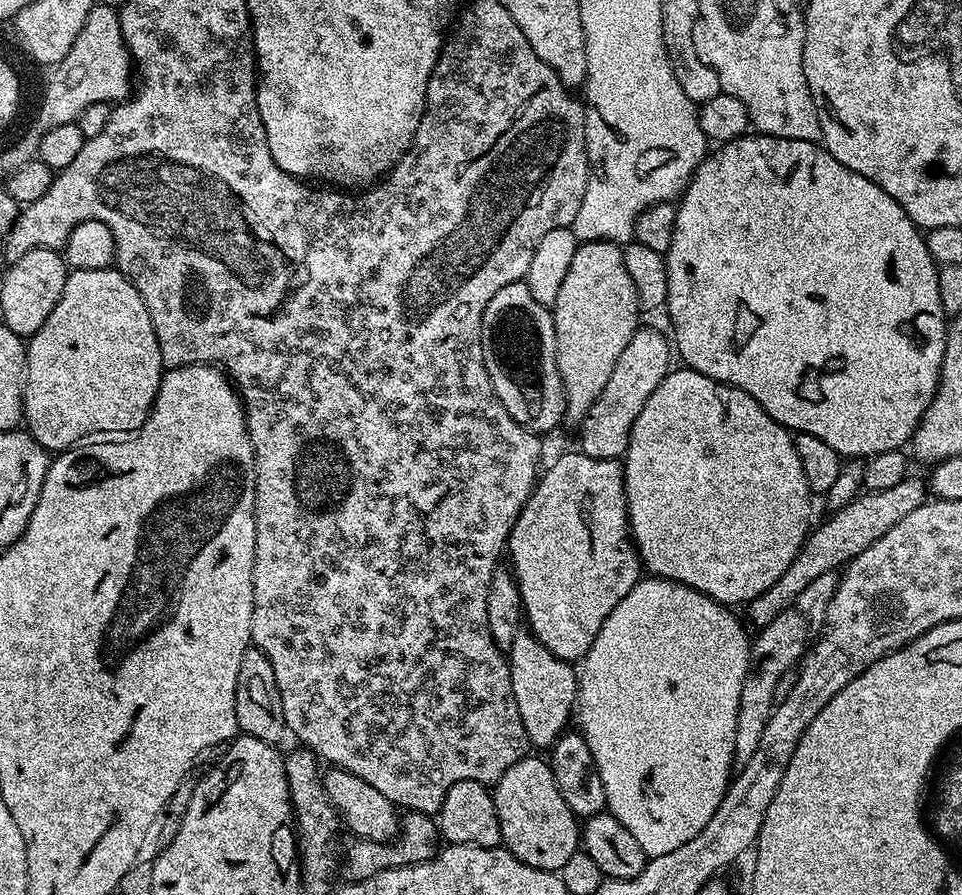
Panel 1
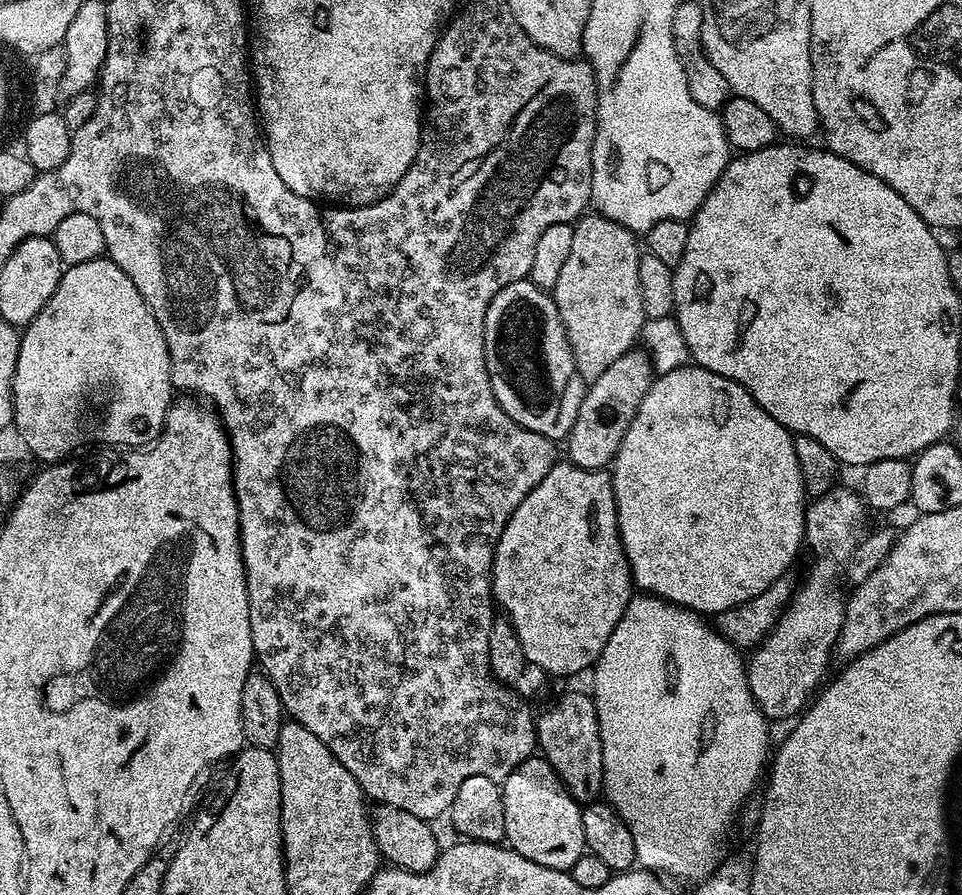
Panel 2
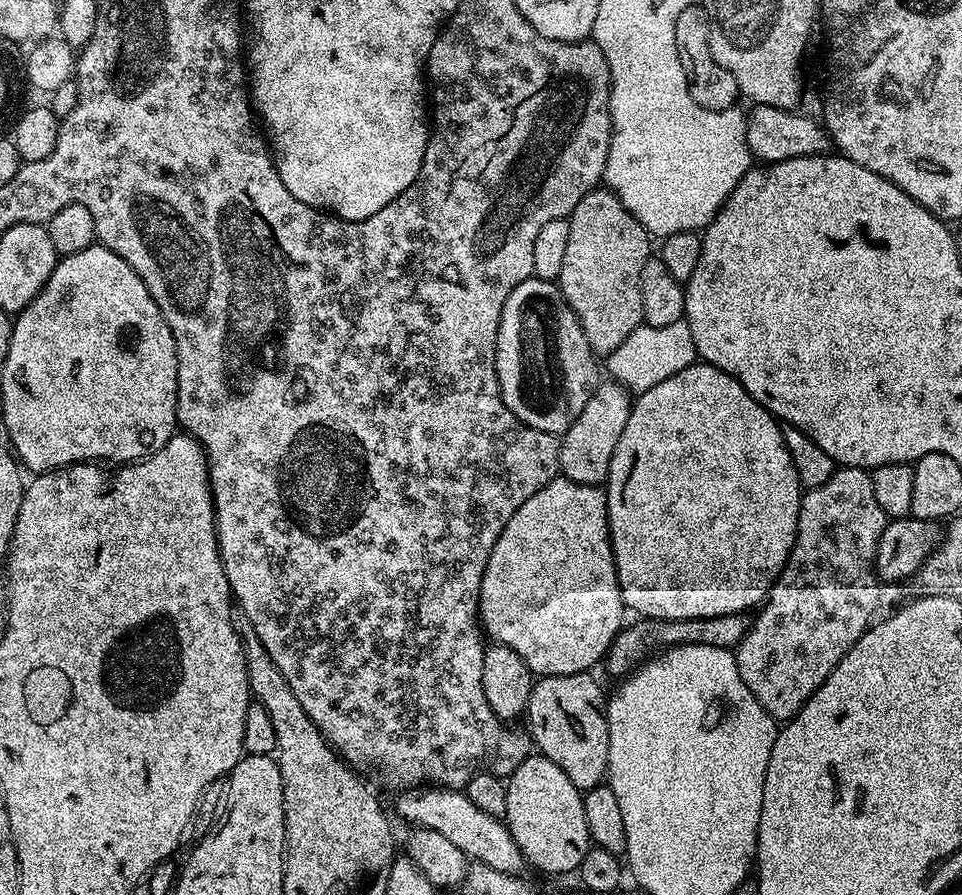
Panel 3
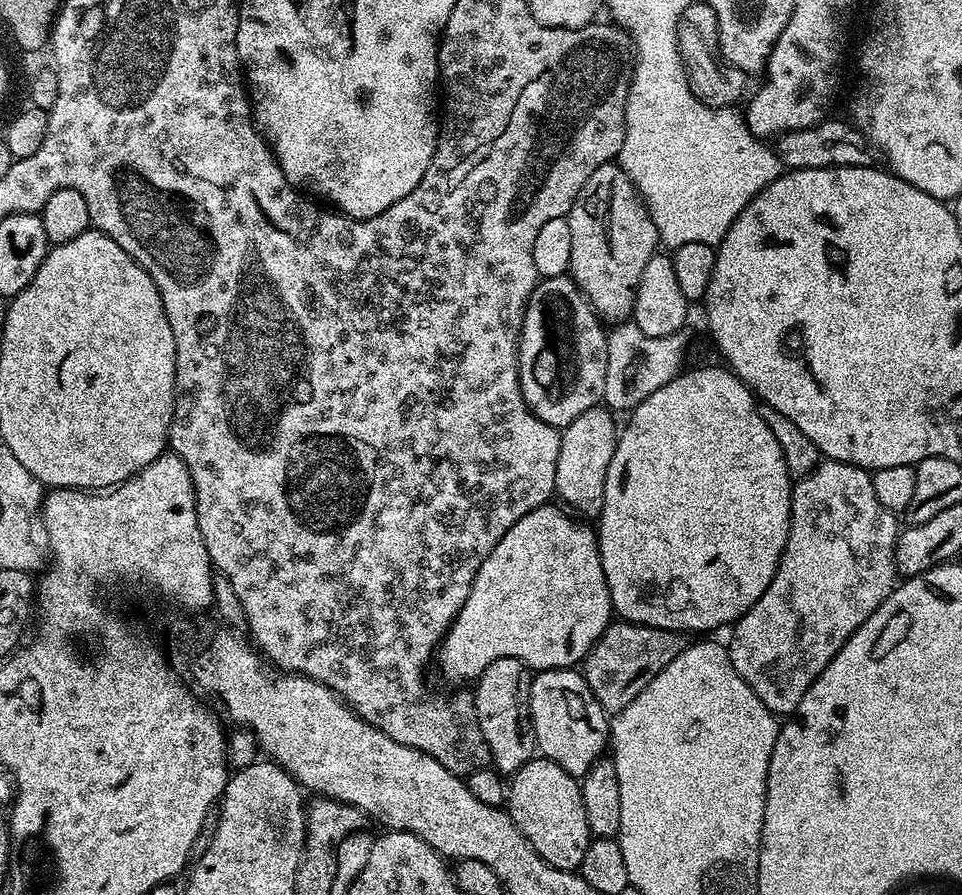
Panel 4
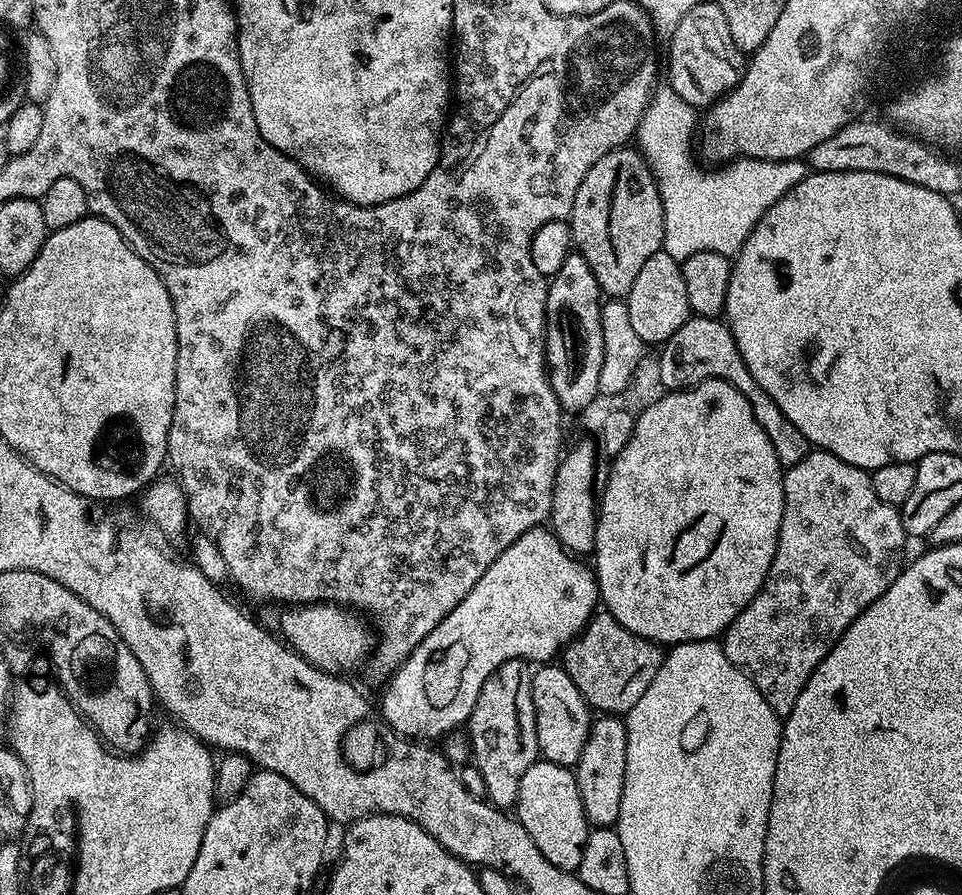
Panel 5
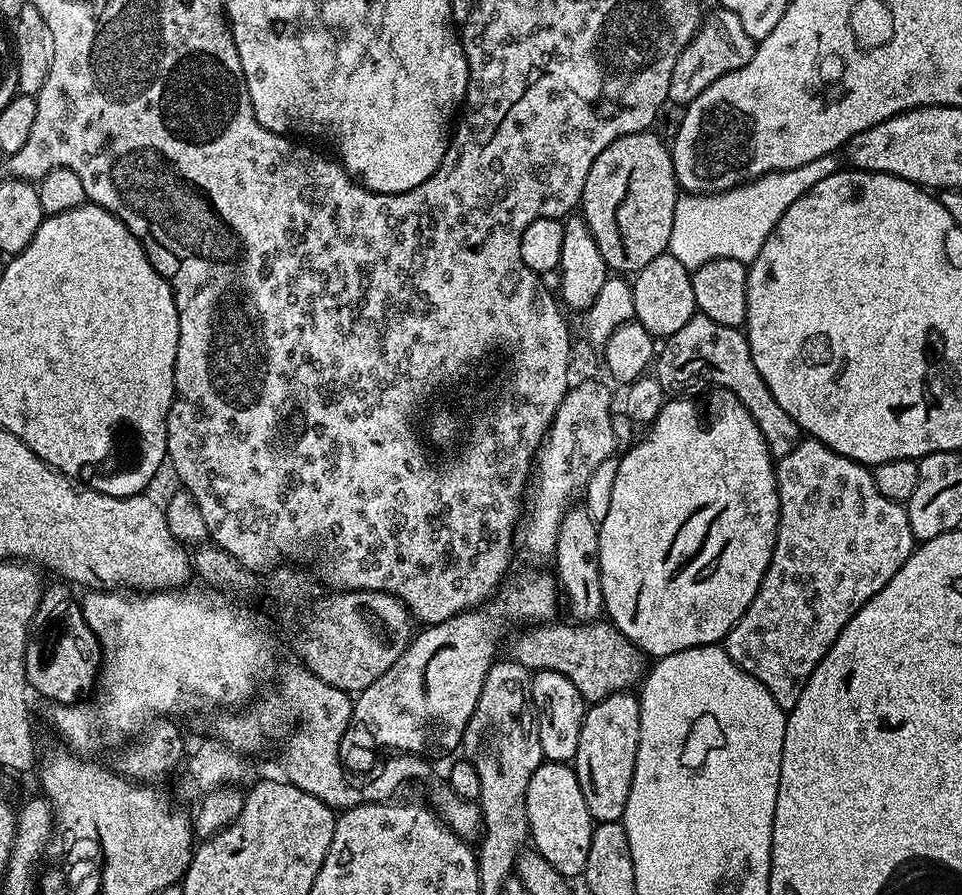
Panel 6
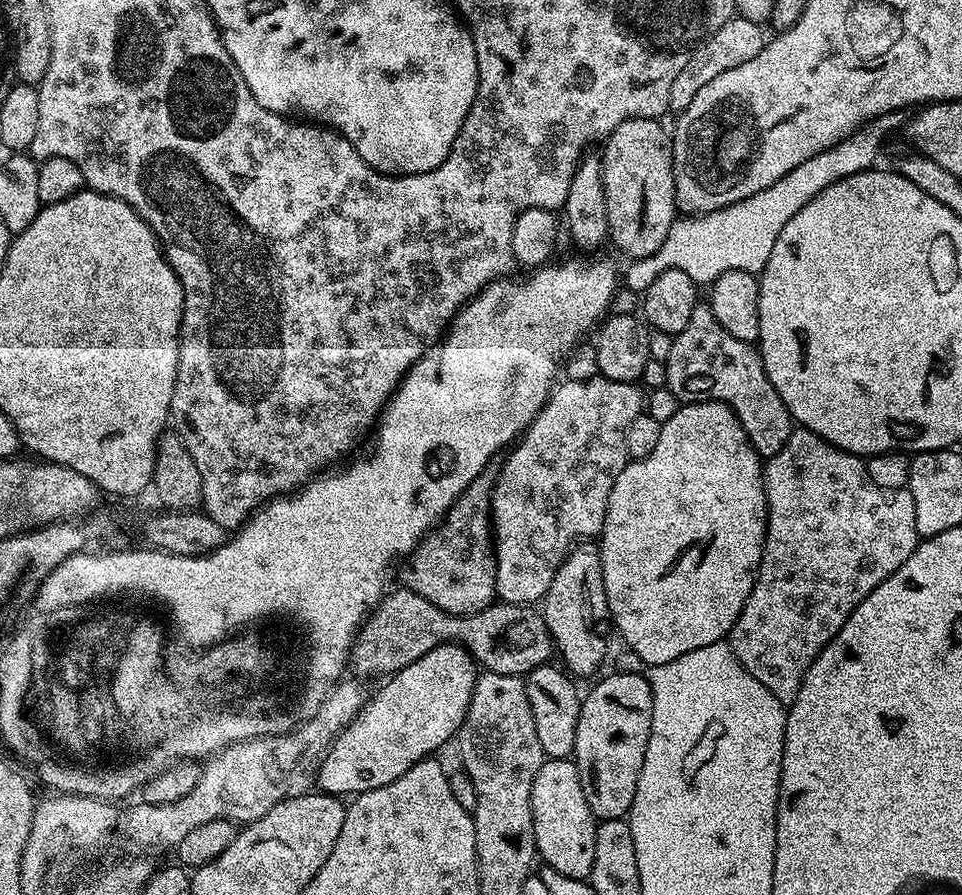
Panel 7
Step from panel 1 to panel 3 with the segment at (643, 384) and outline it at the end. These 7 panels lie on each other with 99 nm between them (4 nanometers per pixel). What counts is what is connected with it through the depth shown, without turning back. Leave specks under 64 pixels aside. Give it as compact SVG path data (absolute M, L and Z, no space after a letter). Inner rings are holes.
M602 382L598 385L590 402L582 406L582 414L578 414L578 418L574 418L572 425L559 437L559 475L567 480L600 486L609 479L614 446L618 446L618 438L622 438L622 430L626 430L626 418L630 418L630 410L634 403L633 393L623 384L609 383Z

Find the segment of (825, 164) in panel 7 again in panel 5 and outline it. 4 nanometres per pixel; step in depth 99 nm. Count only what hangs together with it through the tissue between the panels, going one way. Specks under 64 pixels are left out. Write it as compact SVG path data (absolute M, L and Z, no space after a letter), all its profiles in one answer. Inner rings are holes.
M670 86L653 91L648 109L634 137L648 169L656 176L656 185L664 211L664 247L670 258L684 261L690 254L717 252L735 257L756 223L798 182L809 175L810 168L798 160L729 160L707 172L692 161L694 137L698 132L698 112L691 108Z

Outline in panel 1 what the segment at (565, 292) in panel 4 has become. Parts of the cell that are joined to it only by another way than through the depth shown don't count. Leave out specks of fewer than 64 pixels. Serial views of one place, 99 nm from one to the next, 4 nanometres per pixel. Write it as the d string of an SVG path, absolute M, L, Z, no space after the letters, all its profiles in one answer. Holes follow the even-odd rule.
M514 282L510 286L502 286L496 290L496 293L488 297L486 310L480 313L480 358L482 367L488 372L488 382L494 386L496 398L502 402L506 415L512 419L513 424L519 424L521 429L527 430L533 434L540 432L552 432L564 420L564 411L566 411L566 394L562 386L562 378L558 374L558 362L556 361L556 335L554 334L554 318L552 309L549 305L540 304L534 294L530 294L527 284L523 282Z

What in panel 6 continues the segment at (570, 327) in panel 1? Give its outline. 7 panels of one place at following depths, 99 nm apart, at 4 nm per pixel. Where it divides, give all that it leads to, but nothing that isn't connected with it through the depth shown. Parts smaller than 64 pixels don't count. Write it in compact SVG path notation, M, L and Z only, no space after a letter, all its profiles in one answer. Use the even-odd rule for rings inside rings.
M652 130L635 132L610 142L610 146L606 146L606 150L602 150L602 154L598 154L598 158L594 158L594 166L590 166L590 174L586 174L586 186L580 195L579 211L590 226L590 234L594 238L594 242L598 242L598 250L602 250L602 258L606 258L609 269L616 274L628 274L626 272L635 274L642 270L642 266L647 266L649 262L654 262L654 258L658 258L663 252L668 251L670 230L674 230L674 206L678 199L678 185L674 162L672 161L672 149L666 143L666 140L663 140L660 136L655 136L654 133L655 131Z

